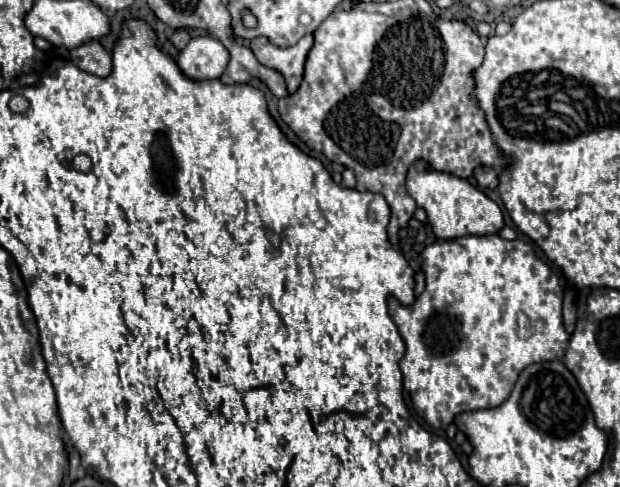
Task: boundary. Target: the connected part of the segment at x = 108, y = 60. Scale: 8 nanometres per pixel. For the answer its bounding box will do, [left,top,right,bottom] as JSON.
[70,41,112,77]

